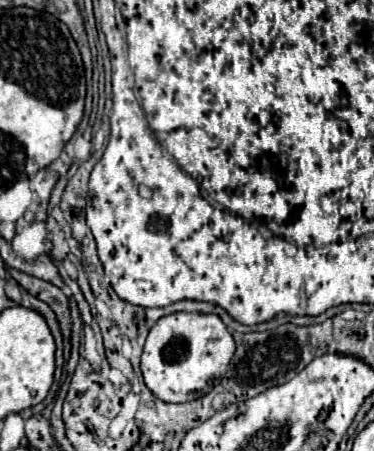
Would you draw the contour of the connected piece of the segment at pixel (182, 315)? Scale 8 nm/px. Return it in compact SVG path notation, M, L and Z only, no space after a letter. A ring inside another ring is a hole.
M175 312L169 316L163 316L161 320L157 320L157 324L149 330L149 336L145 340L143 346L143 354L141 354L141 372L145 378L147 388L163 402L189 402L197 396L201 396L201 392L209 392L219 380L221 376L227 372L229 362L235 354L235 340L229 334L227 326L223 324L223 320L217 314L189 314L189 312Z

